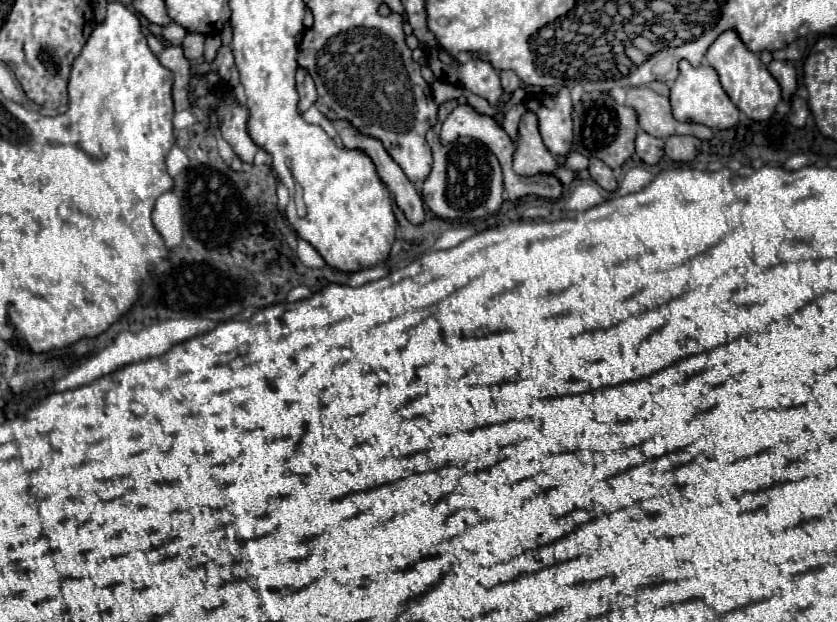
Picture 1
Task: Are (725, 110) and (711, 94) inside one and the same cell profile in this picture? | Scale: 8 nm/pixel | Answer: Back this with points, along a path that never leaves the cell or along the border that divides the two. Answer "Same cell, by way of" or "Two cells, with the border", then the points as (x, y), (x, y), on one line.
Same cell, by way of (723, 109)

